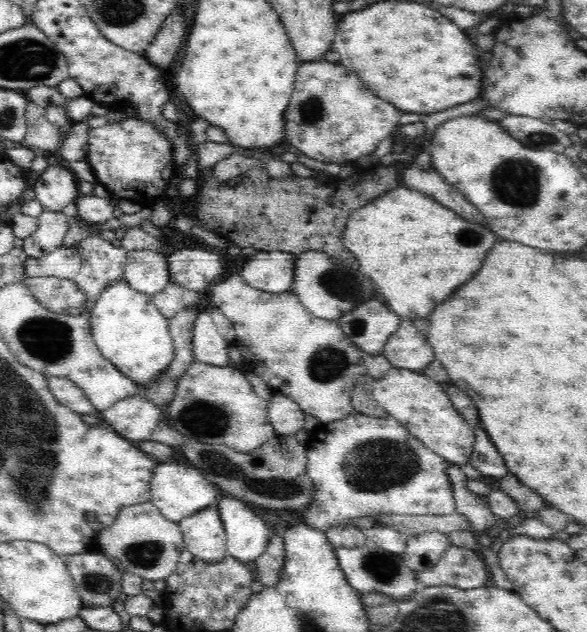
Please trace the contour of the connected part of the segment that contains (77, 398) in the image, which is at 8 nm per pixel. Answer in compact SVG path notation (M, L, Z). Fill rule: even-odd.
M60 376L46 377L46 379L54 397L73 412L80 415L87 414L87 416L99 412L88 396L72 380Z

